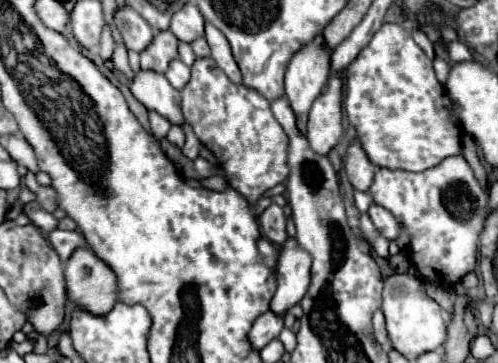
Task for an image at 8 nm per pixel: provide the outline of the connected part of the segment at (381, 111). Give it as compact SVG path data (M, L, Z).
M382 24L370 44L346 68L344 110L348 122L358 130L364 152L368 152L372 164L380 168L424 172L448 156L462 154L462 130L458 128L452 100L448 98L444 86L436 80L432 60L400 24Z

